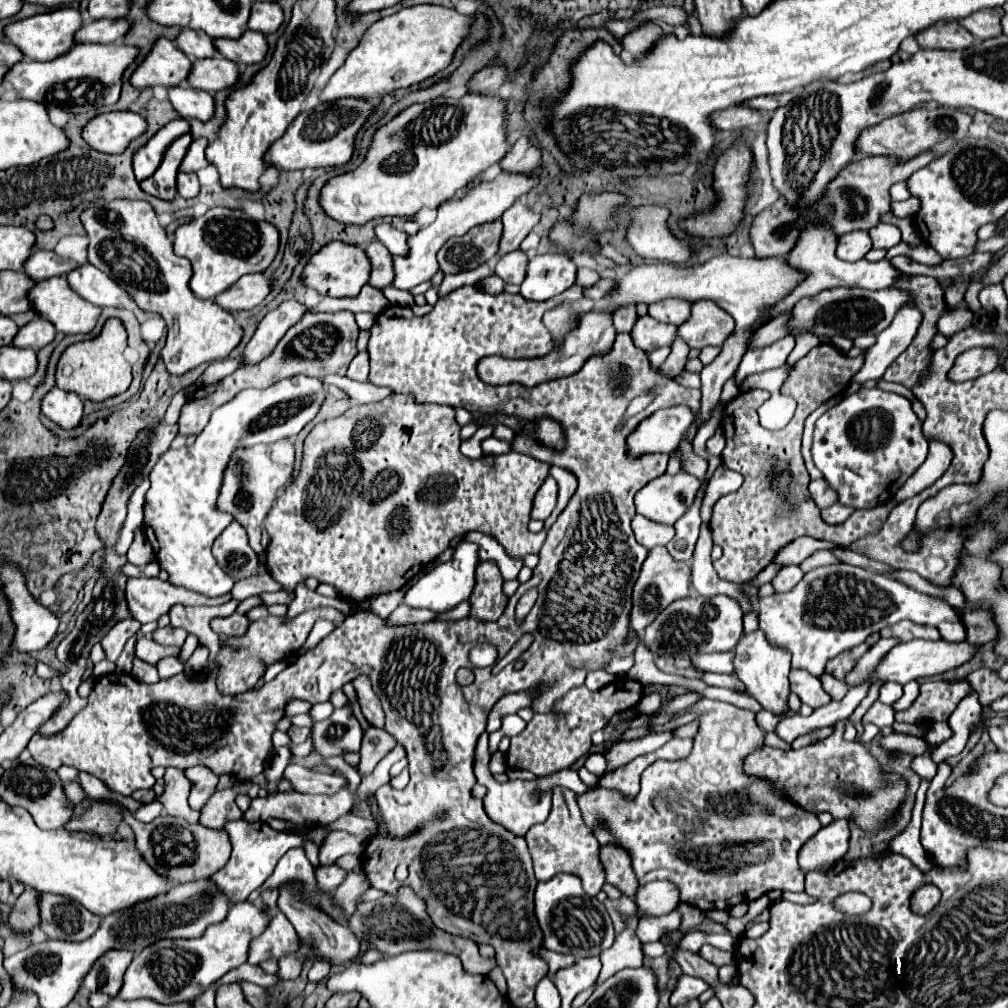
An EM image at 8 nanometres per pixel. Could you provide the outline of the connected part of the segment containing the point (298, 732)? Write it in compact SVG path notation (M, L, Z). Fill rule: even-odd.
M292 726L292 728L288 730L288 736L292 738L292 744L302 744L302 742L308 740L310 728L298 728L298 726Z

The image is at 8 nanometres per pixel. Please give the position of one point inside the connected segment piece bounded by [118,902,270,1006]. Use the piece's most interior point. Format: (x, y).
(171, 971)

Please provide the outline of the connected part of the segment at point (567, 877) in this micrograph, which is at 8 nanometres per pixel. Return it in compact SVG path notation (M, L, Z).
M556 874L548 882L540 882L534 892L534 914L542 930L542 946L552 952L572 954L576 958L600 956L614 942L612 920L596 898L584 894L580 878L572 874Z

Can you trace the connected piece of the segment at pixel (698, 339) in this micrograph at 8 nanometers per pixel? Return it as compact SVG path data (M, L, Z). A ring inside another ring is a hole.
M712 300L692 304L692 316L678 328L678 334L690 348L722 346L734 330L734 318Z

